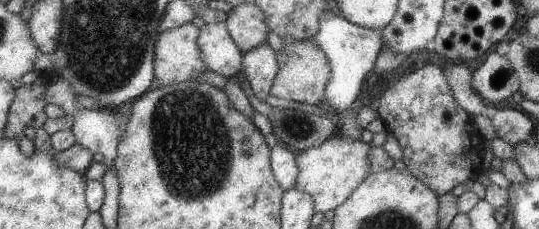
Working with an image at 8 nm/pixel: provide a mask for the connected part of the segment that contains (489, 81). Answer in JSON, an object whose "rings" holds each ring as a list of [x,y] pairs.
{"rings":[[[500,49],[488,54],[483,64],[473,71],[472,82],[473,90],[488,105],[507,100],[522,84],[514,63]]]}

